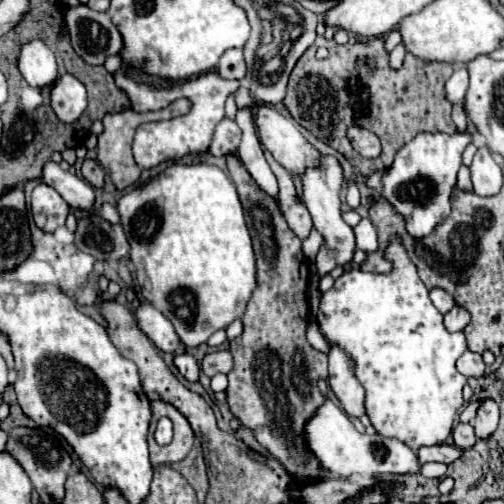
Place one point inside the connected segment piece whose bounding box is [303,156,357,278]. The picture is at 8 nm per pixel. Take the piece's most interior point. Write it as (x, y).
(321, 188)

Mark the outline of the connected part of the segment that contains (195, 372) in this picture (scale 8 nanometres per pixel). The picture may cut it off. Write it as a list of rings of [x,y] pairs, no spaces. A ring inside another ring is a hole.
[[[177,354],[173,362],[175,362],[175,366],[179,368],[179,372],[181,372],[189,382],[197,382],[197,378],[199,378],[199,364],[195,362],[193,356],[189,356],[189,354]]]

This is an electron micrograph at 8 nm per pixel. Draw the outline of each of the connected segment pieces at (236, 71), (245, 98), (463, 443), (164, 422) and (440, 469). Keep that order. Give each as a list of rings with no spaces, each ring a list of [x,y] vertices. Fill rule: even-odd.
[[[239,48],[227,50],[221,56],[219,64],[217,64],[217,72],[225,80],[243,80],[245,78],[245,58],[243,58],[243,50],[239,50]]]
[[[245,84],[235,92],[235,100],[237,100],[237,106],[239,106],[239,108],[243,108],[243,106],[253,106],[253,104],[255,104],[255,98],[251,96],[251,92],[247,90]]]
[[[459,422],[459,424],[453,428],[453,440],[455,440],[455,446],[459,446],[459,448],[463,448],[463,450],[473,448],[473,446],[475,446],[473,426]]]
[[[161,418],[155,430],[155,440],[157,444],[169,444],[173,438],[173,430],[171,430],[171,420],[169,418]]]
[[[431,462],[431,464],[421,466],[421,474],[425,478],[441,478],[441,476],[445,476],[445,472],[447,472],[447,466],[439,464],[439,462]]]

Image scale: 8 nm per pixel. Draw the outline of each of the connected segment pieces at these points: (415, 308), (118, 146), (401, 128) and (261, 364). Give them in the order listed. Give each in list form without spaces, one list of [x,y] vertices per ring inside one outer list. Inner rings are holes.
[[[393,238],[386,251],[397,251],[397,254],[393,252],[393,270],[389,274],[375,274],[353,266],[343,272],[333,288],[321,296],[317,324],[331,346],[339,346],[351,356],[355,376],[365,388],[365,410],[375,430],[381,436],[399,438],[413,450],[419,450],[423,446],[443,444],[451,436],[453,420],[463,406],[461,390],[465,386],[465,376],[457,372],[455,360],[467,350],[467,342],[463,332],[447,332],[443,314],[431,304],[427,288],[419,280],[415,264],[409,260],[400,238]]]
[[[185,98],[173,102],[169,108],[165,110],[159,110],[159,112],[145,112],[145,114],[137,114],[133,110],[123,110],[123,112],[117,112],[117,114],[105,114],[103,116],[103,132],[99,134],[99,146],[97,146],[97,158],[101,162],[101,166],[109,172],[113,184],[117,186],[117,190],[125,190],[127,186],[135,184],[141,170],[139,166],[135,164],[133,160],[133,154],[131,154],[131,142],[133,142],[133,134],[137,130],[137,126],[141,122],[149,122],[149,120],[163,120],[163,118],[173,118],[173,116],[181,116],[189,110],[189,102]]]
[[[317,36],[313,46],[305,50],[289,76],[283,106],[289,110],[297,124],[341,152],[357,172],[369,176],[377,170],[385,170],[393,162],[397,148],[407,144],[417,132],[439,130],[453,134],[457,130],[453,128],[451,120],[451,102],[445,96],[445,82],[451,72],[451,64],[425,64],[413,54],[405,56],[401,70],[391,70],[389,54],[385,52],[381,38],[339,46],[335,40]],[[321,46],[329,50],[329,56],[323,60],[315,56],[317,48]],[[351,126],[367,128],[379,136],[383,150],[377,158],[363,158],[353,150],[351,140],[347,138],[347,128]]]
[[[227,156],[227,166],[245,210],[257,260],[257,288],[241,318],[243,334],[231,340],[229,348],[235,366],[227,374],[227,404],[233,416],[249,426],[255,438],[283,464],[293,484],[319,482],[327,470],[307,446],[305,424],[325,402],[317,380],[327,378],[327,354],[311,348],[305,340],[309,308],[307,262],[301,252],[301,240],[287,226],[277,202],[269,200],[269,196],[257,188],[255,180],[235,156]]]

